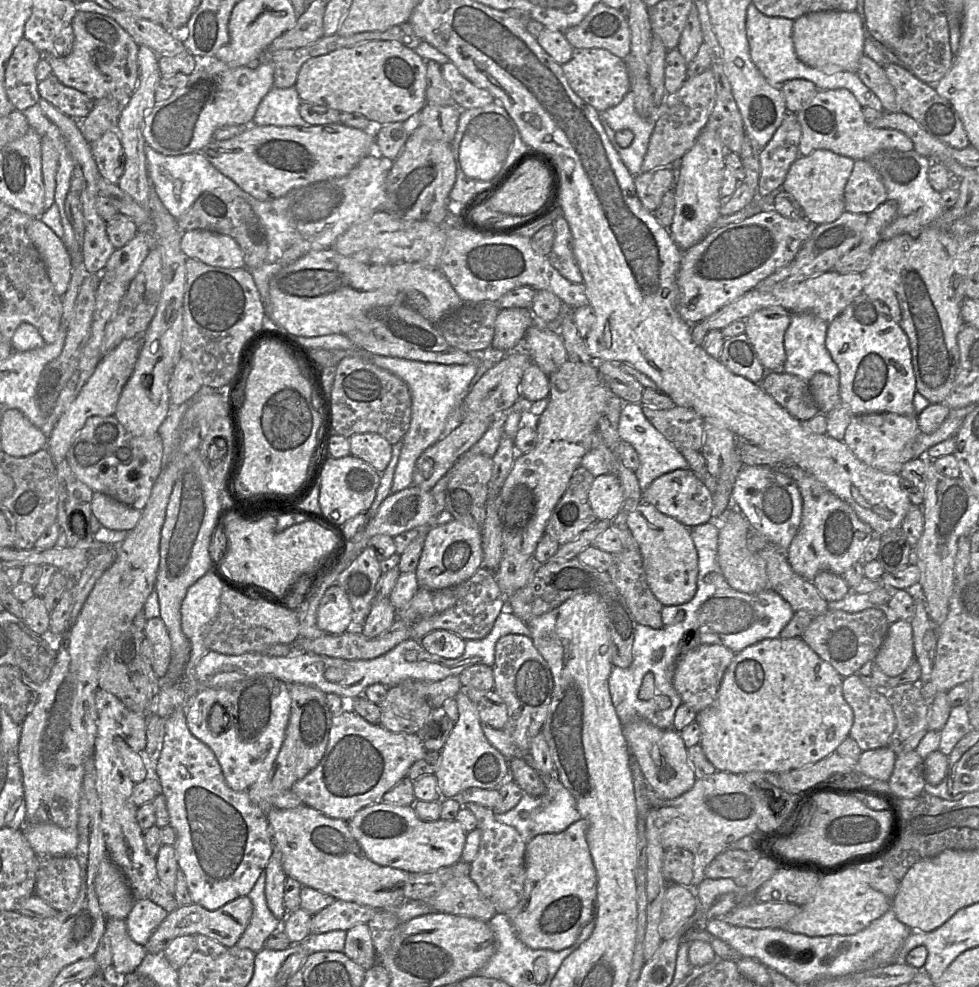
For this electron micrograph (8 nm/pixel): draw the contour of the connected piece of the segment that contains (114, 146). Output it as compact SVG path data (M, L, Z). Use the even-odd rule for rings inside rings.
M117 130L104 133L100 139L90 143L90 147L101 177L118 185L123 166L122 145Z

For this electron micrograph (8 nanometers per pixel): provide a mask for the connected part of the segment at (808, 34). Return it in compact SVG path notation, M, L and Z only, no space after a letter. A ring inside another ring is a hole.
M818 11L800 16L793 23L793 44L797 57L805 64L823 70L846 70L856 73L864 55L867 29L856 11Z

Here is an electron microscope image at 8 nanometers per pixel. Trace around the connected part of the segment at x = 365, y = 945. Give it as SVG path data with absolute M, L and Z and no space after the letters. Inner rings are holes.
M357 924L347 930L344 953L366 971L378 962L368 924Z

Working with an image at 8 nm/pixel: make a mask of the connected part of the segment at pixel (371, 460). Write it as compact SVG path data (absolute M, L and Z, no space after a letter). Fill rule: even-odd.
M377 433L354 434L349 438L350 455L360 458L382 473L392 456L392 445Z

